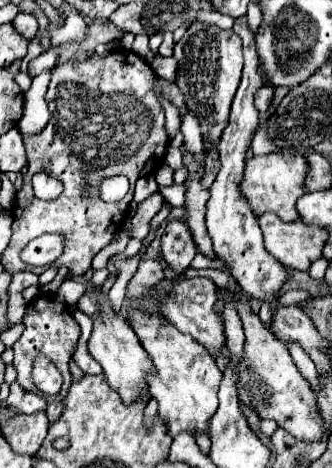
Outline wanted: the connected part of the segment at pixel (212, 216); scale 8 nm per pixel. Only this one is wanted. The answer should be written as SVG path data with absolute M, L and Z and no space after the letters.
M238 17L234 21L232 31L244 43L244 71L242 71L242 81L240 81L240 87L238 87L234 103L232 103L228 127L224 129L224 135L220 139L220 147L218 147L220 171L210 187L210 199L206 203L206 227L208 227L216 255L226 261L226 265L232 269L232 275L242 285L242 289L248 291L252 297L272 301L272 299L276 299L276 291L282 287L288 273L264 249L258 217L252 213L250 203L244 199L244 195L240 191L240 183L244 177L246 151L250 149L252 139L254 139L256 131L260 129L260 117L258 117L258 109L254 107L254 95L264 85L264 79L260 75L260 61L258 61L258 55L254 49L254 33L250 31L246 19Z

